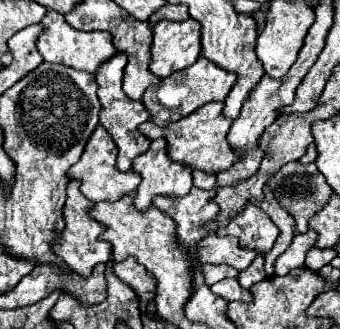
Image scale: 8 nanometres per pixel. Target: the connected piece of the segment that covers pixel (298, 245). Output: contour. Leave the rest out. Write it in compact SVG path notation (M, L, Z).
M310 229L308 233L296 235L290 243L290 247L276 259L274 263L274 275L288 275L292 269L304 265L304 257L308 249L316 243L316 233Z

